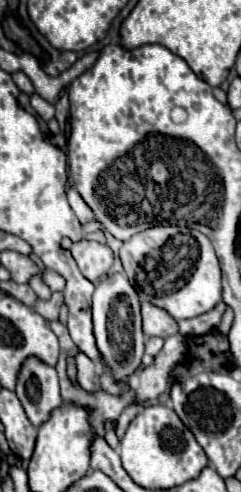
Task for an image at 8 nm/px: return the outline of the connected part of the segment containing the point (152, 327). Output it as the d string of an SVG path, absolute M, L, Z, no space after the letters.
M142 303L142 325L144 335L152 337L170 337L178 333L178 323L160 307L152 307L152 303Z

